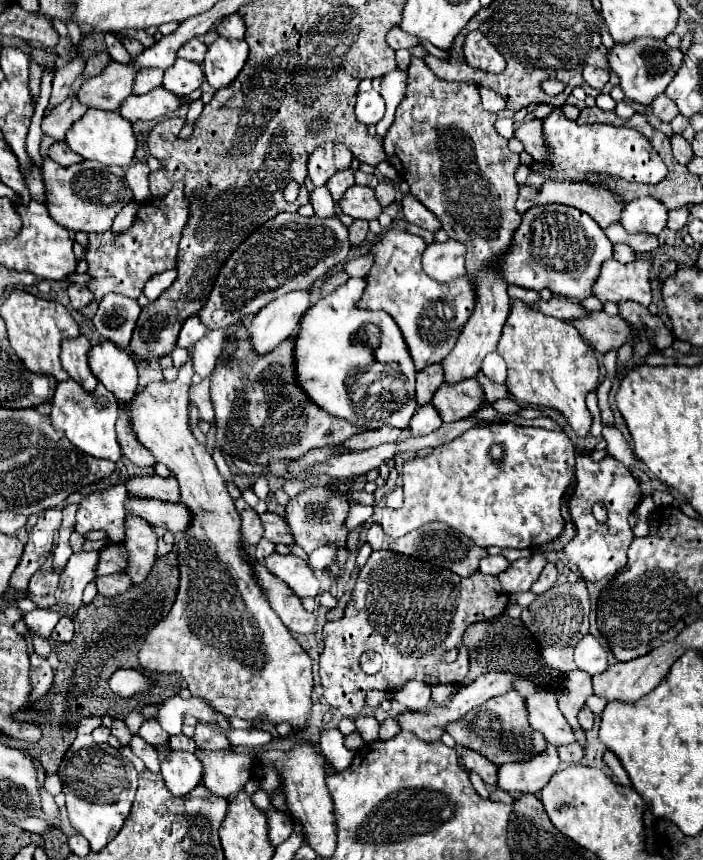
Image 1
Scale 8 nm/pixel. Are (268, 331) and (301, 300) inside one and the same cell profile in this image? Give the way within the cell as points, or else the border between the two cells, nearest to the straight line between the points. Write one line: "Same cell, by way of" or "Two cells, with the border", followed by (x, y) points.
Same cell, by way of (284, 315)

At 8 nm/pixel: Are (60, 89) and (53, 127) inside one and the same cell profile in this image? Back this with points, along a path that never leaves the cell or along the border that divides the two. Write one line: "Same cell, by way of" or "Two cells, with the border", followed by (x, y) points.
Two cells, with the border (46, 114), (48, 114), (56, 105), (59, 105), (60, 103), (62, 103), (62, 101), (65, 101), (71, 94)

